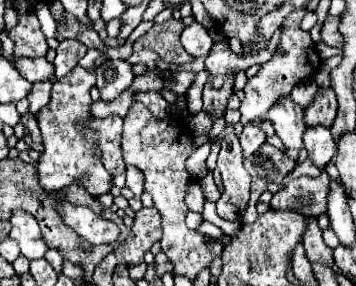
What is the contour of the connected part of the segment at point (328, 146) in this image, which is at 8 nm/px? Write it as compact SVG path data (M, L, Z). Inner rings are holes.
M320 125L306 129L304 147L308 151L310 161L318 169L324 169L332 161L332 157L336 153L336 141L332 139L330 129L328 127L320 127Z

